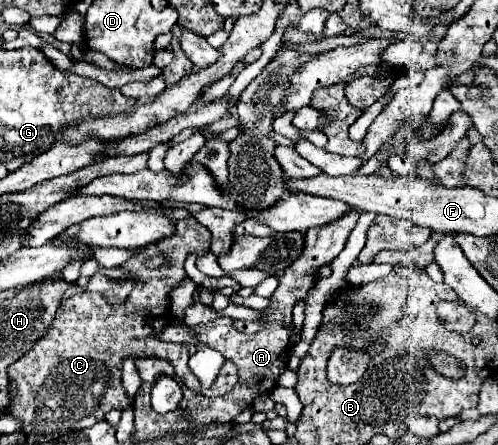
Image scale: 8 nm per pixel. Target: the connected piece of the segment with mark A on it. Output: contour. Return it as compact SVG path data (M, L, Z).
M350 210L350 214L346 214L344 218L332 222L324 228L312 228L306 232L304 250L302 250L300 258L296 258L296 262L292 262L292 266L288 270L284 270L284 274L280 276L280 286L270 296L270 304L260 316L260 320L264 324L262 330L258 330L256 334L238 332L234 328L232 318L218 318L214 322L198 324L192 328L194 338L198 342L208 344L208 348L220 352L226 360L232 360L238 366L238 384L234 386L234 390L228 396L206 398L202 394L184 390L184 400L180 402L180 408L188 410L188 416L192 418L192 422L200 422L200 426L210 426L212 422L232 422L236 418L236 414L240 414L242 410L252 406L252 402L258 398L258 394L266 394L276 388L276 382L288 364L288 344L290 344L288 342L288 326L292 322L292 310L302 298L306 298L308 290L316 286L318 270L324 264L332 262L340 254L340 250L346 244L348 234L356 226L358 216L360 214L356 210Z

